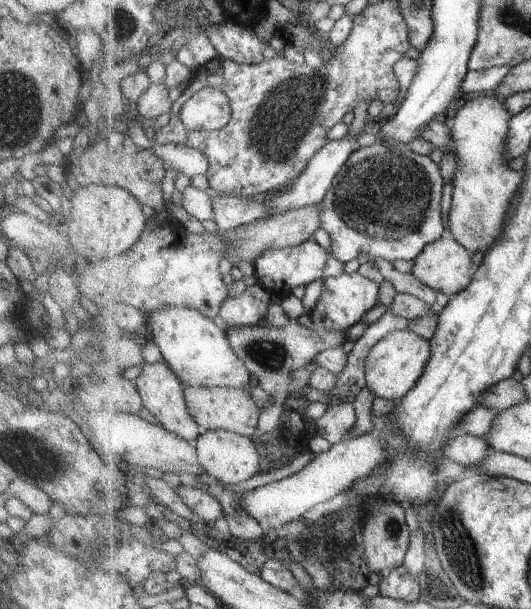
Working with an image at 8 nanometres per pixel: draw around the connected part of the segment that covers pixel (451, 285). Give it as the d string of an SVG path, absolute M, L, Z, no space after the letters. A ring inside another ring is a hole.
M451 229L434 243L428 244L421 255L414 260L411 274L421 283L432 288L436 293L442 292L448 298L464 291L474 278L472 254L454 237Z

